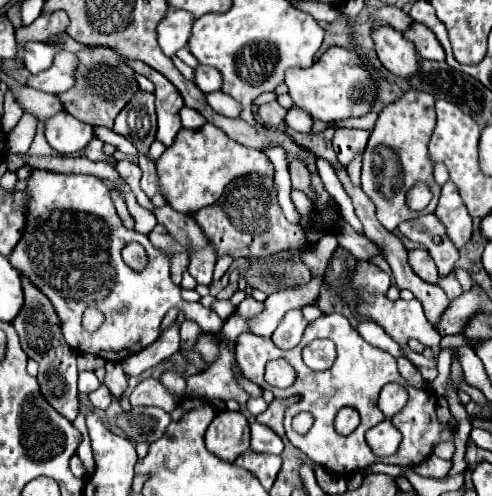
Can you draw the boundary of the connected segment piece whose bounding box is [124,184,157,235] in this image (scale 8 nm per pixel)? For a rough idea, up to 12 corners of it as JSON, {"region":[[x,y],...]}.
{"region":[[126,184],[126,206],[134,216],[134,229],[148,235],[157,225],[154,214],[136,202]]}

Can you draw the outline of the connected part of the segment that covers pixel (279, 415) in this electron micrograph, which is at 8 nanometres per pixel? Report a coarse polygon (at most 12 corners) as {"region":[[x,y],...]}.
{"region":[[278,398],[256,420],[284,438],[284,408]]}

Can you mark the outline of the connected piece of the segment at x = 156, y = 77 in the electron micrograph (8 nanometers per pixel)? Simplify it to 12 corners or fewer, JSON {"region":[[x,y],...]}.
{"region":[[126,60],[134,72],[156,86],[158,132],[166,148],[180,132],[184,100],[158,70]]}

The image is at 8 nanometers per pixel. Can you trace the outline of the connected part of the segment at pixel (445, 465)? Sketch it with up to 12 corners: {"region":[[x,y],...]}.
{"region":[[431,455],[413,470],[424,477],[445,477],[452,461]]}

